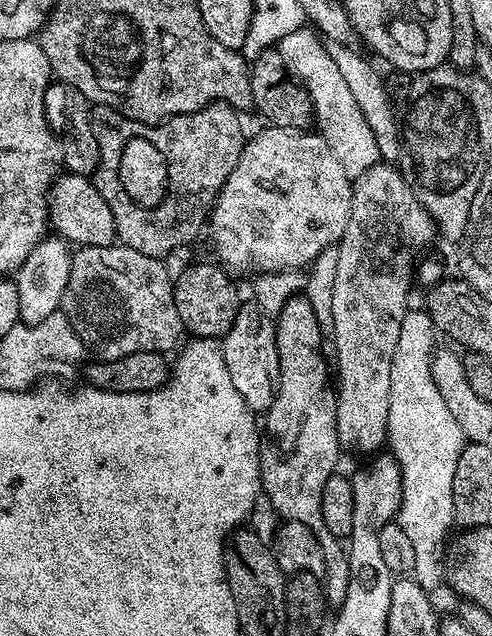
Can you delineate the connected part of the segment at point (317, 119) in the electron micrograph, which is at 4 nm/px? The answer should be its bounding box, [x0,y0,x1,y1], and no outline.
[278,26,381,178]

